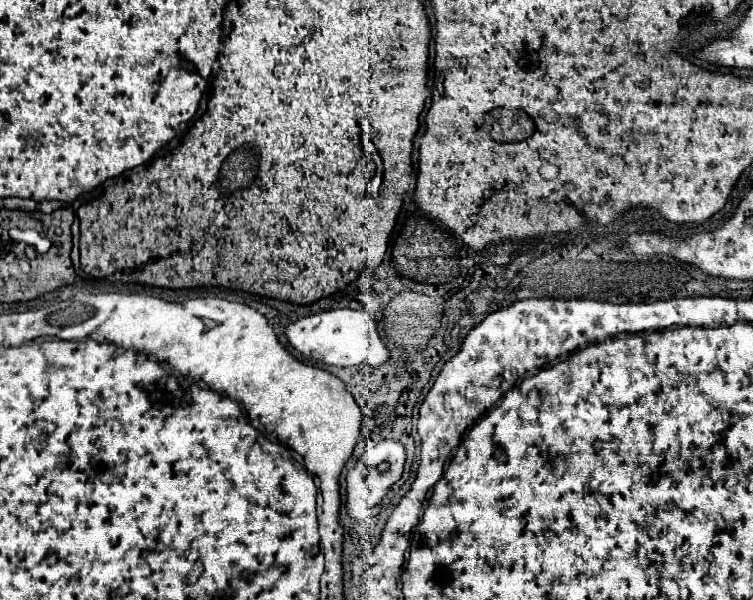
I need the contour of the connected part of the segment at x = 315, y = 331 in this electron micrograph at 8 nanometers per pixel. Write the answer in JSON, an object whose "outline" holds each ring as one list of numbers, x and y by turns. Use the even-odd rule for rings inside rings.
{"outline":[[335,309,323,311,317,315,303,317,299,321,289,323,285,329,289,343,313,361,323,361,327,365,337,367,355,367,355,365,381,365,389,359,389,349,379,337,377,323,367,311,353,311,353,309]]}

